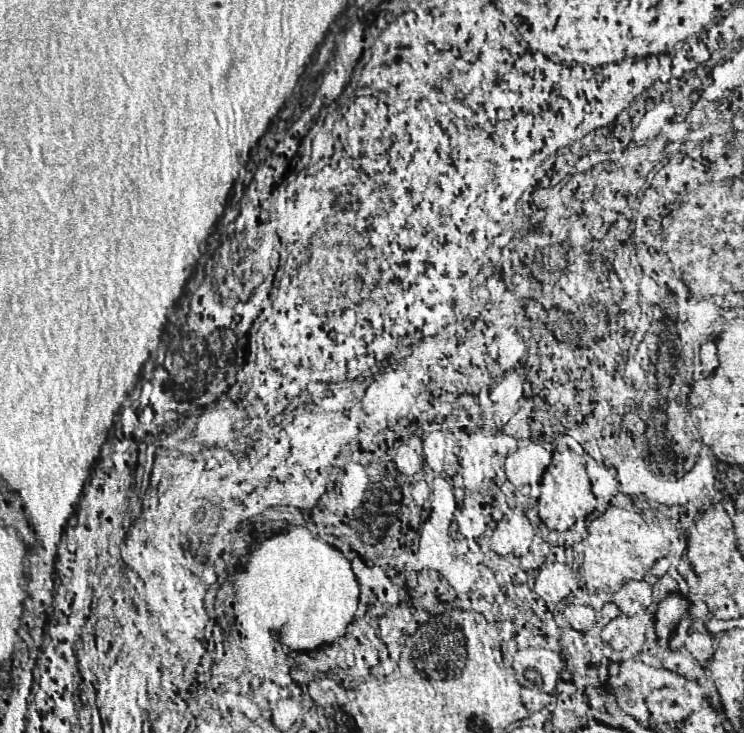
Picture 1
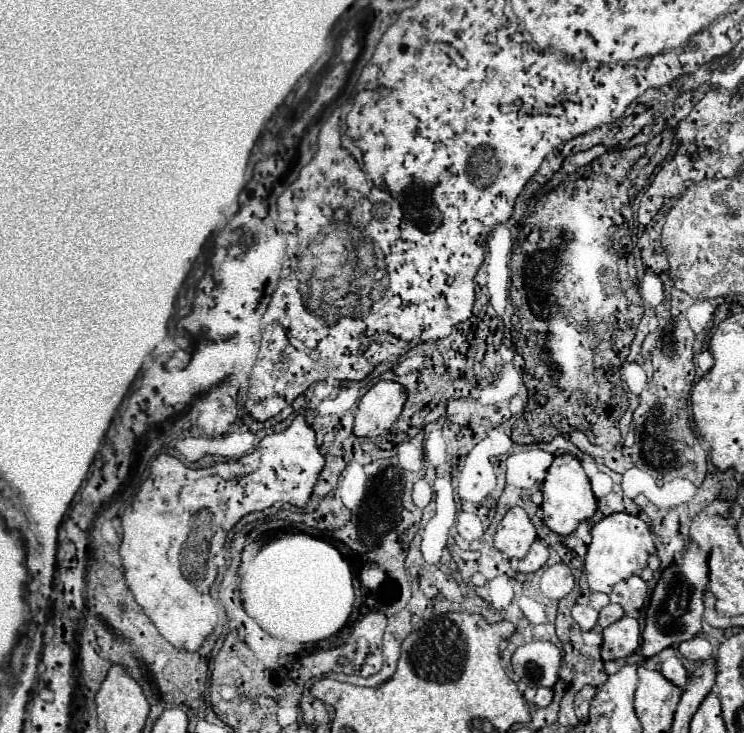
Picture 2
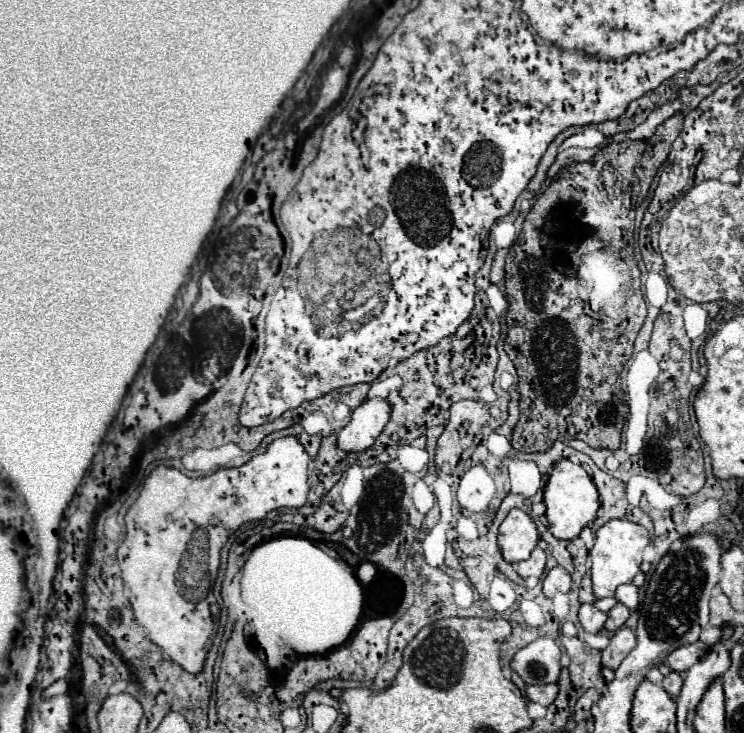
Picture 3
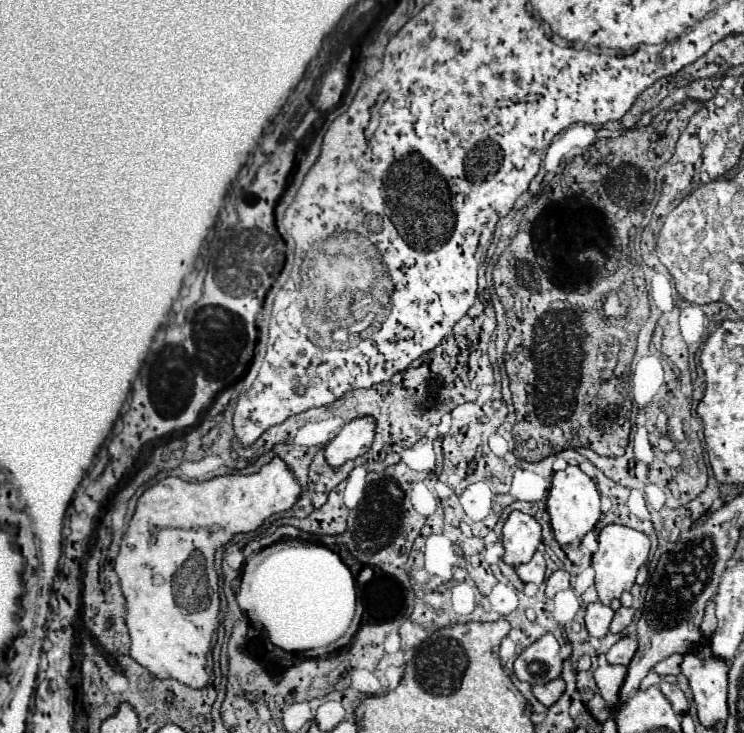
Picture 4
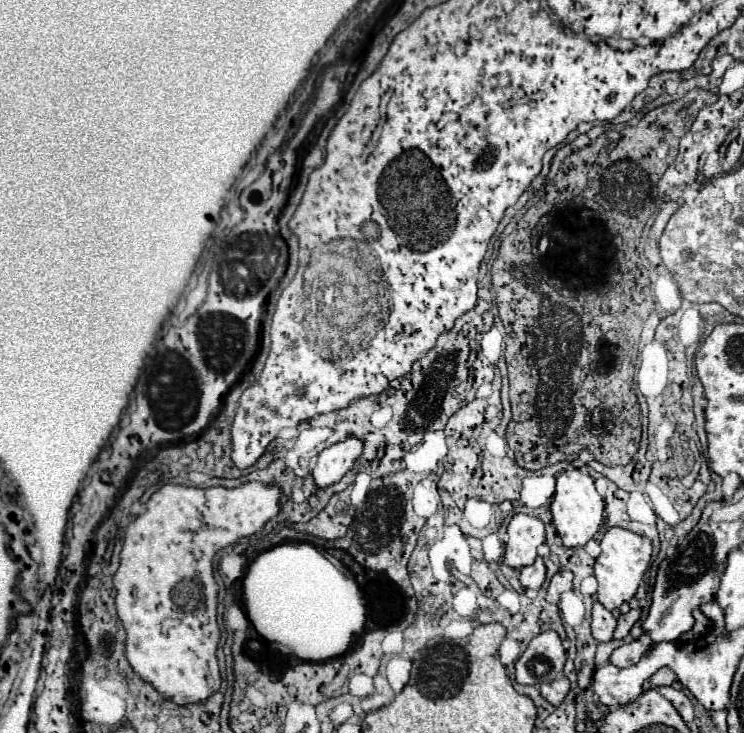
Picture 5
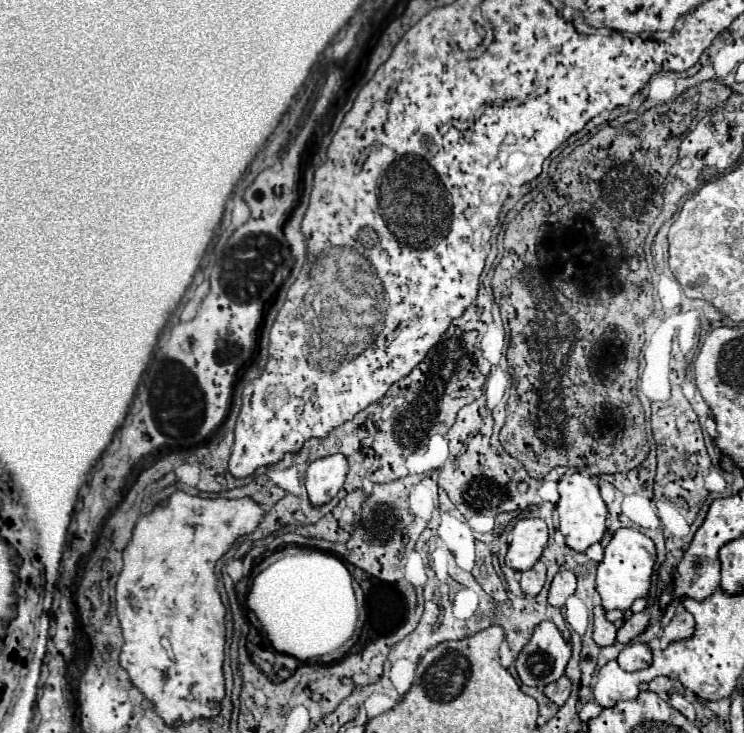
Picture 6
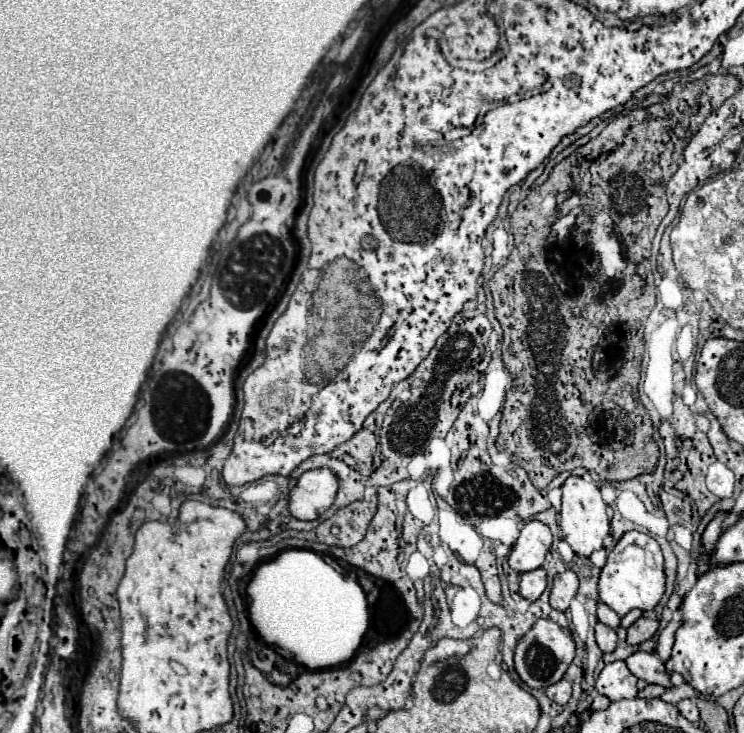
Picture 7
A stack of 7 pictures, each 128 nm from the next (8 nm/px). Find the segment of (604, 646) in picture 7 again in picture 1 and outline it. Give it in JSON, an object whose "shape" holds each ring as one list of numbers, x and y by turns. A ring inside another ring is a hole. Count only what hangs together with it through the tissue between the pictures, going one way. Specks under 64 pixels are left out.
{"shape":[[568,604,564,608,564,618,570,622,570,626,578,632,586,632,594,624,594,610,590,606,576,606]]}

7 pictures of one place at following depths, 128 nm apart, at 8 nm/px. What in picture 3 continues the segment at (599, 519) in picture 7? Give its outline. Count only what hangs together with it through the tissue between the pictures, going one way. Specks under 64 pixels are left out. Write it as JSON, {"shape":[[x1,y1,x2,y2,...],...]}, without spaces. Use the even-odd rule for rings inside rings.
{"shape":[[562,458,560,462,554,464,554,470,546,482,544,504,546,504,548,530,560,540,572,540,582,532,584,526,588,526,596,518,600,508,600,498,598,498,596,484,586,474,586,470,580,464,574,464,572,460]]}

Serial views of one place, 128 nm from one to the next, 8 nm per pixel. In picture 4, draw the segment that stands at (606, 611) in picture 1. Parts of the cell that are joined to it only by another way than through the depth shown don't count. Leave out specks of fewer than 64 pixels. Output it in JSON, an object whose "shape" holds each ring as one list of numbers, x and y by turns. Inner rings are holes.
{"shape":[[620,606,618,610,616,610,616,614,614,614,614,620,612,620,612,624,610,624,610,632,614,632,614,634,620,634,630,622,632,622,632,618,634,618,634,608,624,608,624,606]]}

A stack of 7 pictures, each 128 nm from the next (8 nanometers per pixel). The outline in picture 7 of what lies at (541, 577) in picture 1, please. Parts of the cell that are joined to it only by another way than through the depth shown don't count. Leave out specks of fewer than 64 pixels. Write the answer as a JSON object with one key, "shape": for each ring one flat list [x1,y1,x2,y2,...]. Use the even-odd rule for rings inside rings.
{"shape":[[566,570,562,574,554,576,552,590,550,590,550,606,554,610,564,612,570,606,570,600,578,591,578,576,572,570]]}

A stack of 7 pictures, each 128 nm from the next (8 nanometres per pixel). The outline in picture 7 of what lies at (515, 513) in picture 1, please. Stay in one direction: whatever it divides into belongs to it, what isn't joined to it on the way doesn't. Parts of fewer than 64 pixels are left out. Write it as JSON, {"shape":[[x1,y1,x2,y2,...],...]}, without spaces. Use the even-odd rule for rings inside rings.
{"shape":[[530,520,520,530,520,536,508,556,510,568,516,572,530,572,544,564,544,556,548,554,552,544,552,534,546,524,540,520]]}

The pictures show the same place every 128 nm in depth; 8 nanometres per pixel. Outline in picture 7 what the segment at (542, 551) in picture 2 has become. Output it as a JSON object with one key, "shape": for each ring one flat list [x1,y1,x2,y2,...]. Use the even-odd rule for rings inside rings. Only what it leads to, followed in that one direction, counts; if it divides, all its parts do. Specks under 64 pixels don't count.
{"shape":[[536,568,520,574,520,594,528,600,538,600,546,588,546,570]]}

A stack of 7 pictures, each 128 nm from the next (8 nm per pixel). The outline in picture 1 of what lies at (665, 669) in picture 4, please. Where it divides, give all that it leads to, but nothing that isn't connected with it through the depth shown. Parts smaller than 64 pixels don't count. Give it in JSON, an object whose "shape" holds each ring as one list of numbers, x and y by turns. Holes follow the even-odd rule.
{"shape":[[690,632,686,638,686,648,694,660,706,662,712,654,712,638,706,632,704,634,702,632]]}

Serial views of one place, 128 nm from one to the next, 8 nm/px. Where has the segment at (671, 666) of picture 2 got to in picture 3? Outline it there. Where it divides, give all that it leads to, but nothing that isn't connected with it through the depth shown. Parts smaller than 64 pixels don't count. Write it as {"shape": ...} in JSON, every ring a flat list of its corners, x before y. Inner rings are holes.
{"shape":[[670,672,670,674,666,674,664,676,664,680,662,680,662,686,664,686,664,690,672,696,672,698,676,698,678,694,680,694,680,690,682,690,682,676,678,674,678,672]]}

